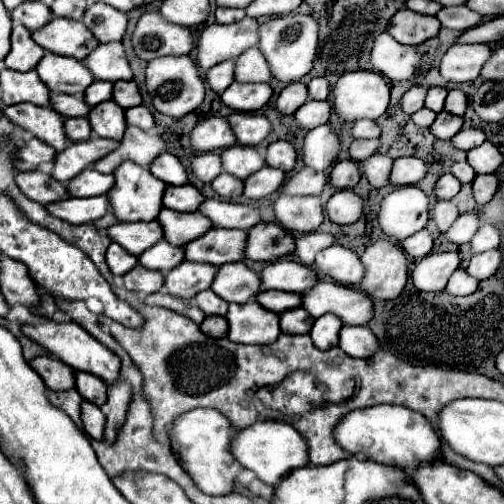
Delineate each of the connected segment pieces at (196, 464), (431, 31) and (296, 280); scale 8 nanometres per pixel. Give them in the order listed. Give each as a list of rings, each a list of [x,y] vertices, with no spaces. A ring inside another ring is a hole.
[[[196,408],[174,420],[174,424],[170,428],[174,454],[178,456],[184,470],[192,476],[194,484],[204,494],[224,496],[234,490],[234,482],[236,482],[238,474],[242,472],[242,464],[238,460],[234,460],[234,456],[230,454],[234,434],[236,434],[236,430],[234,430],[232,422],[214,408]]]
[[[402,8],[394,18],[390,20],[388,32],[402,44],[422,44],[430,38],[434,38],[440,32],[440,22],[436,16],[418,14],[414,10]]]
[[[278,260],[262,270],[262,290],[284,290],[302,294],[316,286],[316,272],[294,260]]]

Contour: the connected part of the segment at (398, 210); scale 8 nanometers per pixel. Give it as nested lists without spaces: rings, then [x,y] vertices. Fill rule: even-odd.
[[[402,186],[382,200],[378,222],[388,236],[404,240],[426,226],[428,212],[430,202],[426,192],[418,186]]]

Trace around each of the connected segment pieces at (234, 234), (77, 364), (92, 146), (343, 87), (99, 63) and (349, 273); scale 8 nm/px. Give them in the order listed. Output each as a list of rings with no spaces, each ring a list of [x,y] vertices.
[[[212,228],[204,236],[186,244],[186,260],[208,262],[222,266],[228,262],[238,262],[244,258],[246,232],[244,230],[226,230]]]
[[[44,320],[42,324],[34,326],[34,324],[26,324],[22,326],[22,332],[38,342],[40,346],[44,346],[48,352],[56,354],[62,362],[66,362],[68,366],[72,366],[74,370],[78,372],[88,372],[88,374],[94,374],[98,376],[102,382],[106,382],[108,386],[116,384],[118,378],[120,378],[120,368],[122,368],[122,362],[120,358],[108,350],[104,344],[100,344],[98,340],[94,340],[82,326],[78,326],[76,322],[66,322],[66,324],[58,324],[58,322],[52,322],[52,320]]]
[[[94,136],[94,138],[86,140],[86,142],[70,144],[66,150],[56,154],[52,178],[56,178],[58,182],[72,180],[82,170],[94,166],[100,158],[104,158],[110,152],[114,152],[118,146],[120,146],[120,142],[108,140],[108,138],[100,138],[100,136]]]
[[[370,70],[346,72],[336,82],[334,108],[346,122],[354,120],[376,120],[380,118],[390,102],[390,88],[382,74]]]
[[[122,42],[100,44],[84,62],[96,80],[132,80],[132,68],[128,64]]]
[[[332,244],[326,250],[318,252],[316,268],[346,286],[358,284],[366,272],[360,258],[352,250],[340,246],[340,244]]]

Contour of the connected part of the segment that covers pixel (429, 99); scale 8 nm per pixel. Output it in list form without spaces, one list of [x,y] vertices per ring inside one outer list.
[[[436,86],[436,88],[430,88],[428,90],[428,96],[426,96],[426,102],[424,106],[434,110],[436,114],[444,110],[444,102],[446,102],[446,96],[448,96],[448,90],[442,88],[442,86]]]

